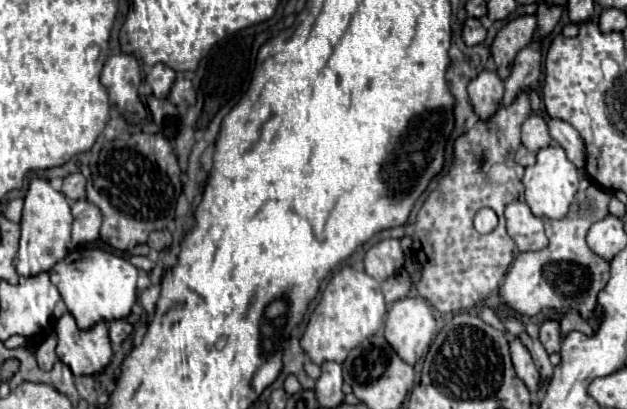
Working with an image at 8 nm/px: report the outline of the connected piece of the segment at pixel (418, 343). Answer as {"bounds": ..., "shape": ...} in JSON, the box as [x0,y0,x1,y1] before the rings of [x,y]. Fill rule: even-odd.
{"bounds":[384,297,436,365],"shape":[[[404,297],[388,309],[384,337],[408,365],[426,357],[434,339],[436,319],[426,299]]]}

